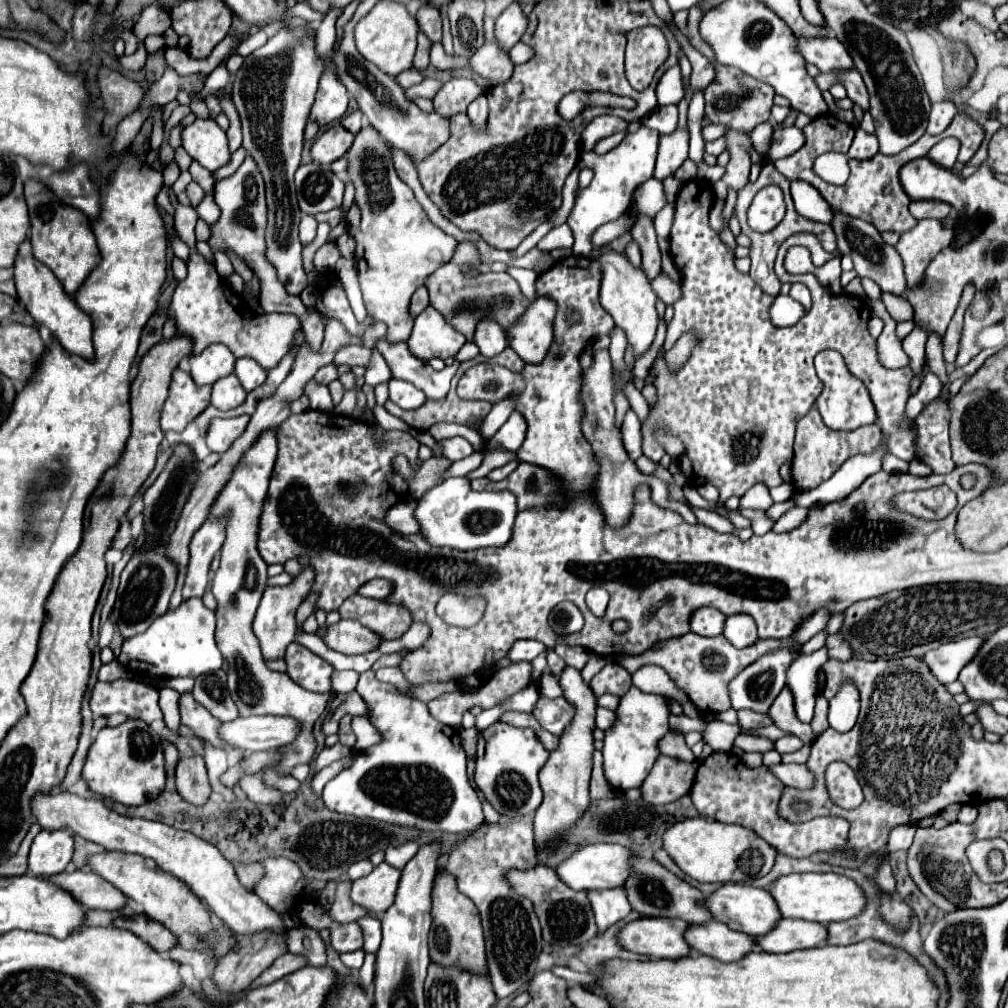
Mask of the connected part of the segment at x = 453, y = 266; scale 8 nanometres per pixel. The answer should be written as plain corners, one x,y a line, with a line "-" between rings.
462,240
458,242
454,256
444,266
440,266
436,272
432,272
424,286
428,288
430,284
430,306
434,306
436,310
440,310
448,322
452,322
452,326
456,326
456,330
460,330
468,340
472,340
472,326
476,326
478,318
496,318
502,326
508,326
508,322
514,322
516,318
520,318
520,314
524,312
524,296
520,292
518,282
510,276
510,274
496,274
496,272
488,272
488,274
478,274
478,276
462,276
462,266
478,266
480,264
480,254
478,254
478,246
472,240

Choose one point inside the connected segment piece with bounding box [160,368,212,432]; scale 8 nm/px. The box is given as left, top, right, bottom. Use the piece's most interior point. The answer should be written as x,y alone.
186,400

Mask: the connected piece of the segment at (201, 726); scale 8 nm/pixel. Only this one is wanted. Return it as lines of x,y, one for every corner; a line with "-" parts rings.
182,694
182,698
180,698
180,716
182,716
182,724
188,726
188,728
194,732
194,736
198,736
198,738
202,738
202,740
210,742
212,746
222,748
222,750
226,750
226,752
234,750
240,758
246,756
242,750
226,744
226,742
218,736
218,730
220,730
222,722
216,720
202,704
198,704
198,702
192,698
192,694

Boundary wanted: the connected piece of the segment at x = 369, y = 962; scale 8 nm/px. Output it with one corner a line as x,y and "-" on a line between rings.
366,954
364,966
362,966
360,972
358,972
358,984
360,984
364,990
366,990
366,988
372,984
372,980
374,980
374,964
376,964
374,954

